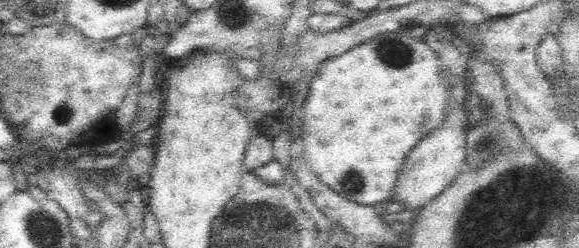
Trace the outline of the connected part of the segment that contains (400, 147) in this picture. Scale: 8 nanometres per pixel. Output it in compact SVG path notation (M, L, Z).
M404 32L378 34L339 56L320 62L308 84L309 98L299 108L303 130L304 158L323 184L363 206L390 202L403 160L409 150L429 132L434 132L447 116L449 89L441 81L439 59L423 39Z

